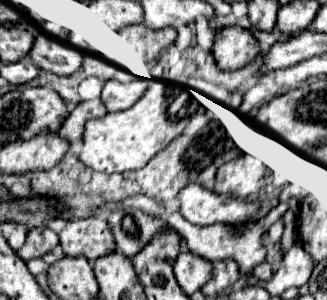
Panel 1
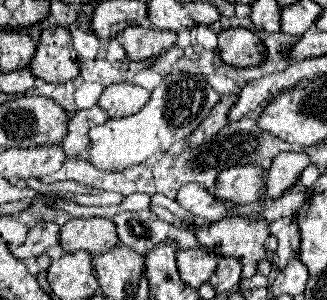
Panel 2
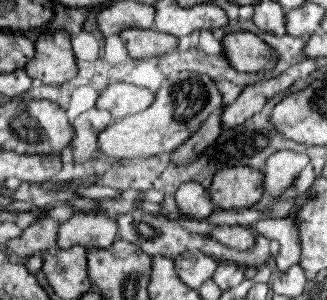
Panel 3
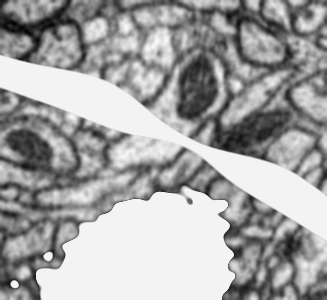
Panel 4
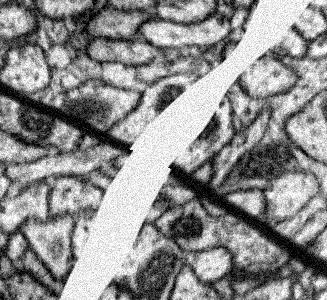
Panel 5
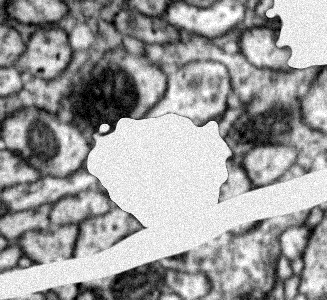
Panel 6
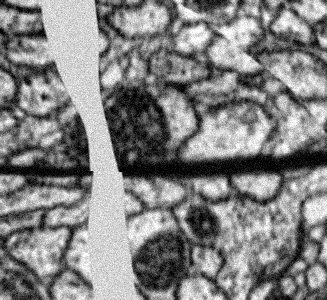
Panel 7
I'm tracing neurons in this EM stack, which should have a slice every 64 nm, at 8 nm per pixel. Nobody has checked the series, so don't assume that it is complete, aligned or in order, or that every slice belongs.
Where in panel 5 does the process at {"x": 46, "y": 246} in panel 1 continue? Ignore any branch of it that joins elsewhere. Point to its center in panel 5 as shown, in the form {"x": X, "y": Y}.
{"x": 11, "y": 214}

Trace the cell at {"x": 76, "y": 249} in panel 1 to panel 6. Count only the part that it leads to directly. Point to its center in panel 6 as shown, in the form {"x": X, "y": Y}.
{"x": 88, "y": 203}

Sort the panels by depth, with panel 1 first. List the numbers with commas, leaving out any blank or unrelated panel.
1, 2, 3, 4, 5, 6, 7

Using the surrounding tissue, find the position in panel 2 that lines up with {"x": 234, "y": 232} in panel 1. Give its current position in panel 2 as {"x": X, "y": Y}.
{"x": 237, "y": 231}

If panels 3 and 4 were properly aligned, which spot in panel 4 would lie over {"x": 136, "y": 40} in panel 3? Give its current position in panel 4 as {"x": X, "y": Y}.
{"x": 149, "y": 11}

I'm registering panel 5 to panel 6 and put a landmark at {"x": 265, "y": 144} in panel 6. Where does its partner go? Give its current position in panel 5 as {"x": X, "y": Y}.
{"x": 280, "y": 175}

